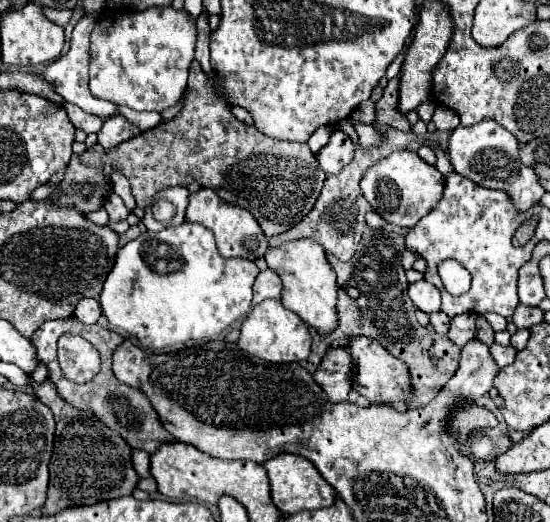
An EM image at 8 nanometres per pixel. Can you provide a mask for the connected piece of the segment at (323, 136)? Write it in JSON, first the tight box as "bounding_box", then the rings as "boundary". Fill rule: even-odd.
{"bounding_box":[308,126,332,154],"boundary":[[[322,126],[322,128],[318,128],[318,130],[316,130],[316,132],[310,136],[310,140],[308,140],[310,150],[316,154],[316,152],[318,152],[318,148],[322,148],[322,146],[328,142],[330,134],[332,134],[330,126]]]}

